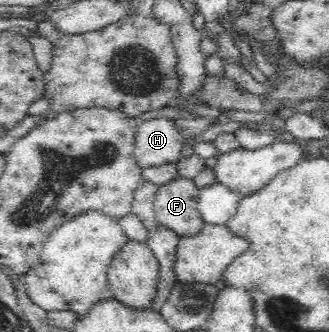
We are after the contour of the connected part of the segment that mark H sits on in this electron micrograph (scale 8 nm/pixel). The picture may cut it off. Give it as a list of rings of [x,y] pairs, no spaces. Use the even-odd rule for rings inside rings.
[[[153,118],[139,121],[134,157],[142,169],[177,162],[183,144],[189,139],[183,137],[171,119]]]

